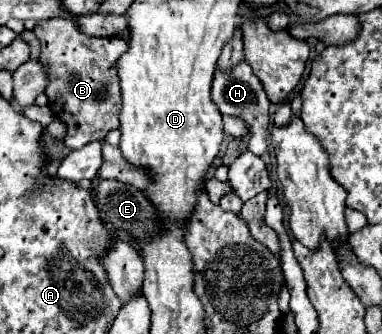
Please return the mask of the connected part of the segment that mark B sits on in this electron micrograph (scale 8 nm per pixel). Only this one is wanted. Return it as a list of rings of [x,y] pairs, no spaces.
[[[68,18],[38,22],[34,34],[42,46],[40,60],[44,60],[44,68],[48,68],[48,106],[54,116],[68,126],[64,144],[68,148],[80,148],[92,140],[104,140],[110,130],[118,128],[122,100],[114,62],[126,52],[128,42],[122,36],[84,36],[80,28],[76,28],[76,22]]]

